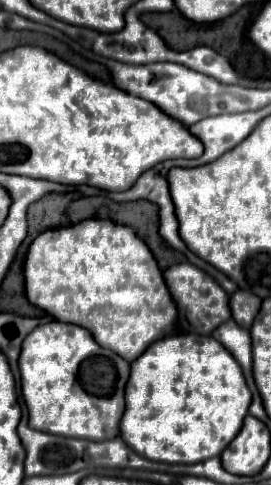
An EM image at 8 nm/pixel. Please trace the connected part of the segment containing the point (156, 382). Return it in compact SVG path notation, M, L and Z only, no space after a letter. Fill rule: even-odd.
M177 334L153 342L145 354L131 364L131 376L125 388L125 414L121 418L121 438L143 458L169 462L169 464L193 464L205 458L219 456L225 446L241 430L241 422L251 406L251 390L245 382L239 362L229 350L211 336Z

